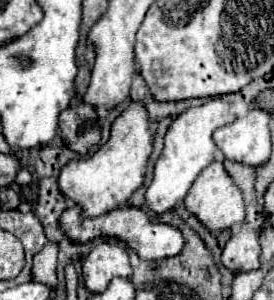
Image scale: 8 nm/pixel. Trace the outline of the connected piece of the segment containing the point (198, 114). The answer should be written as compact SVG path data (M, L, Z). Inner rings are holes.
M215 96L197 108L185 110L171 122L171 126L167 128L167 134L165 134L163 150L153 168L153 180L145 190L145 204L157 216L171 210L177 202L181 202L187 196L187 190L191 188L197 174L213 162L215 150L217 150L213 144L213 138L211 138L213 130L217 130L219 126L231 124L233 120L235 118L229 114L229 104L225 100L221 100L219 96Z

